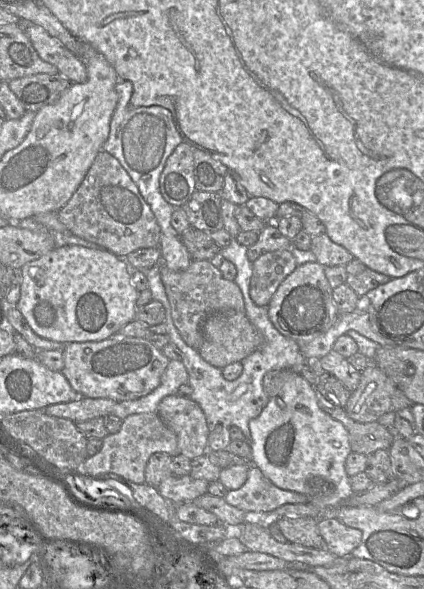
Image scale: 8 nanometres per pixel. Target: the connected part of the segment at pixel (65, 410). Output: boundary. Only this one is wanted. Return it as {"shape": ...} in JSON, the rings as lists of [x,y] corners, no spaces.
{"shape":[[[87,398],[77,401],[53,404],[44,409],[45,413],[75,422],[87,421],[111,415],[117,402],[108,398]]]}

